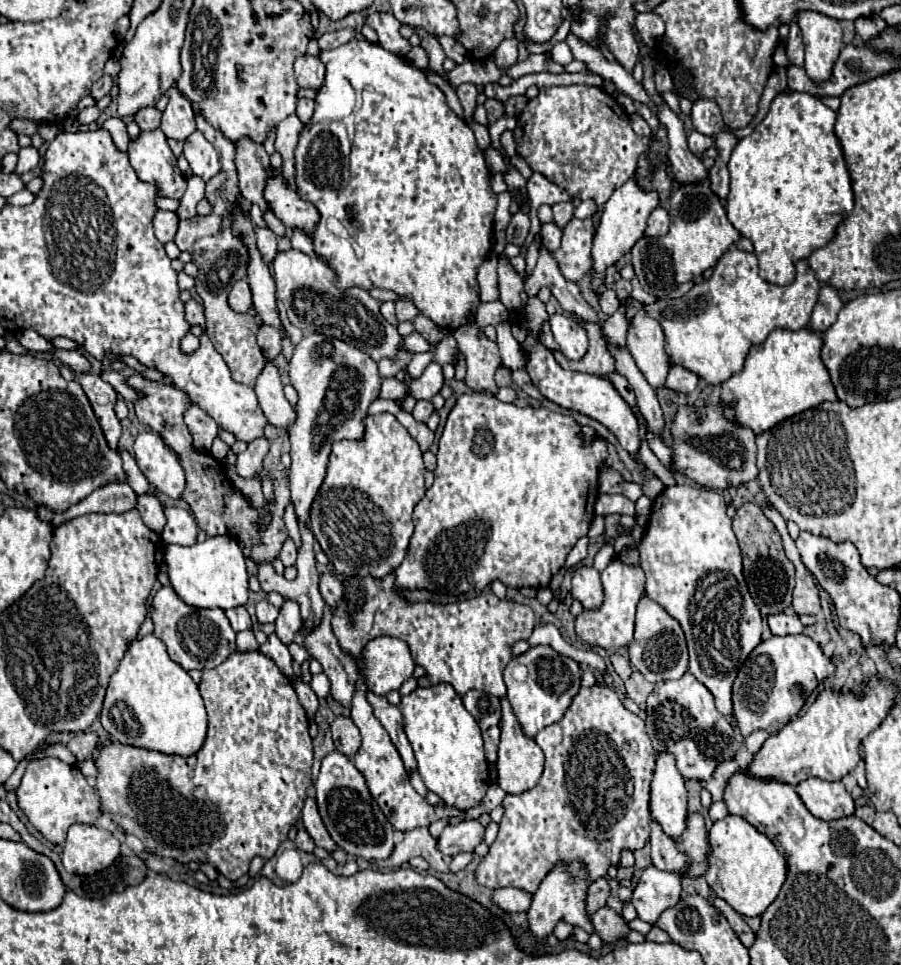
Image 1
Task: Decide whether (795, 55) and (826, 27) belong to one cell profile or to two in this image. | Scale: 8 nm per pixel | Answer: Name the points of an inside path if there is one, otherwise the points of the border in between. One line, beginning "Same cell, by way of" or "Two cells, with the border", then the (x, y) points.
Two cells, with the border (794, 20), (796, 21), (798, 28), (801, 30), (804, 45), (805, 60), (803, 69)

